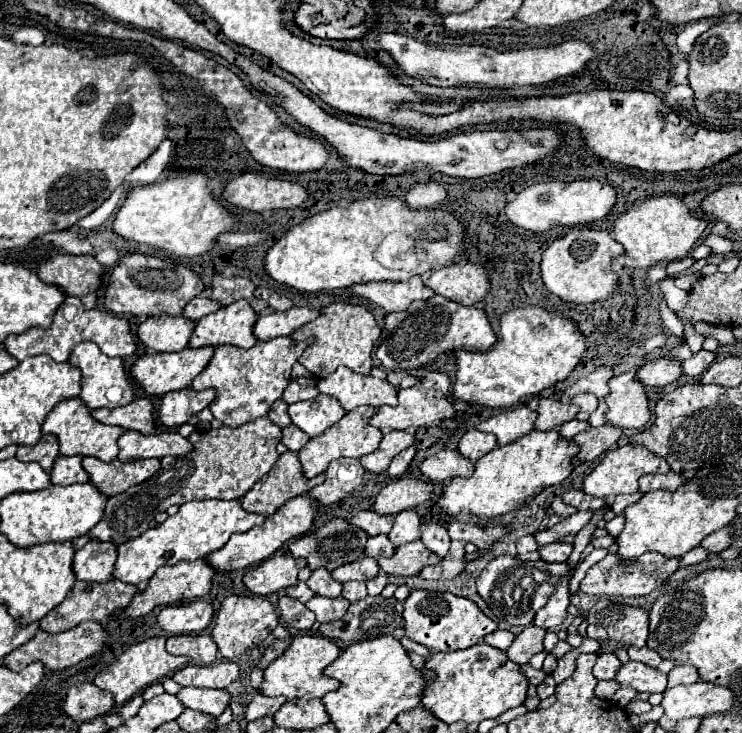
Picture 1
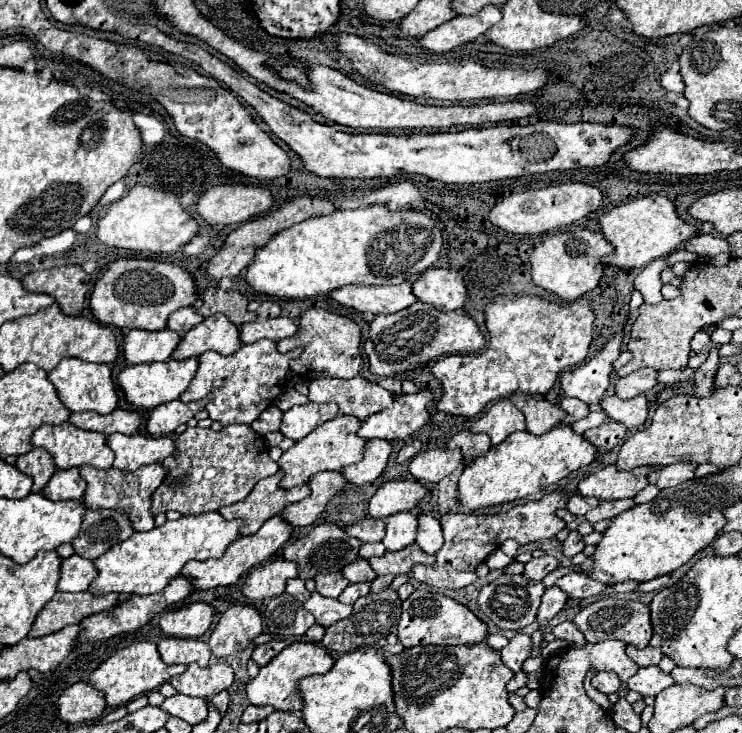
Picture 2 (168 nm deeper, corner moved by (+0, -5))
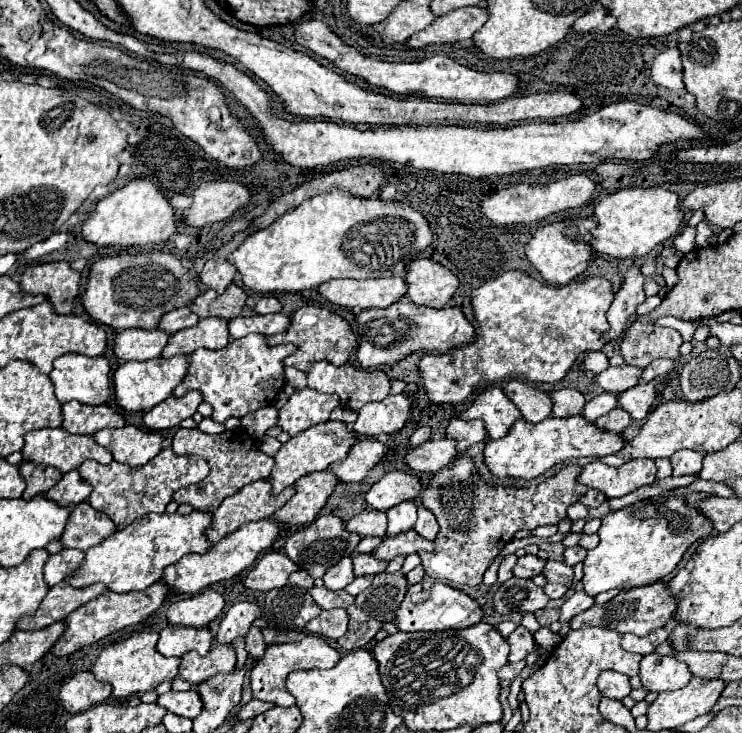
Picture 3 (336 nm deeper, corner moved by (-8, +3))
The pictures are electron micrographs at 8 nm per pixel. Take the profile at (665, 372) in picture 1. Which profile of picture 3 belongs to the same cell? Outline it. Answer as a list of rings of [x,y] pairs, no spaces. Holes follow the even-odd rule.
[[[622,364],[618,368],[606,368],[604,372],[594,376],[594,384],[606,392],[624,392],[640,382],[640,368]]]

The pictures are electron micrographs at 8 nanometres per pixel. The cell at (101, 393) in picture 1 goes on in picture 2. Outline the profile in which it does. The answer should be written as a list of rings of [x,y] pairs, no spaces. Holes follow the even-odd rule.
[[[62,358],[60,364],[50,372],[50,382],[54,382],[60,400],[68,406],[70,412],[92,410],[98,414],[110,414],[116,410],[120,400],[108,364],[90,364],[80,358]]]

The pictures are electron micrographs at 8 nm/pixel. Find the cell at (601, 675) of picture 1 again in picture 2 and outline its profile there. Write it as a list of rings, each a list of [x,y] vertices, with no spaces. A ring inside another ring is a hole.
[[[598,672],[594,678],[592,678],[592,684],[604,692],[604,694],[612,694],[618,690],[620,686],[620,678],[614,674],[614,672]]]

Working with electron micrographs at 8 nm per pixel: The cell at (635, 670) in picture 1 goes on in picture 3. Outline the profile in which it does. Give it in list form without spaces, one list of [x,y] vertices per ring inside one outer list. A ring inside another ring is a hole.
[[[648,654],[640,662],[640,678],[644,688],[650,692],[666,692],[666,690],[680,690],[684,688],[692,672],[684,662],[678,662],[674,656],[662,656],[662,654]]]

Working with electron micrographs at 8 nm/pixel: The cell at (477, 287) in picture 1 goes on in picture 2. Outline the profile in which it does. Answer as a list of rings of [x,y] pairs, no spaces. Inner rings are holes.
[[[428,268],[414,282],[414,296],[422,302],[434,304],[438,310],[460,310],[468,302],[468,288],[458,270]]]

